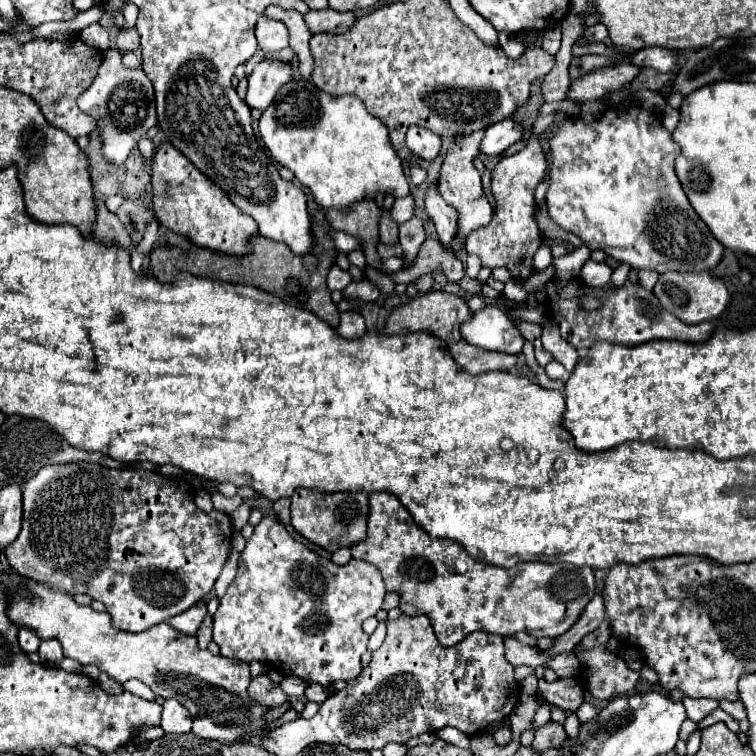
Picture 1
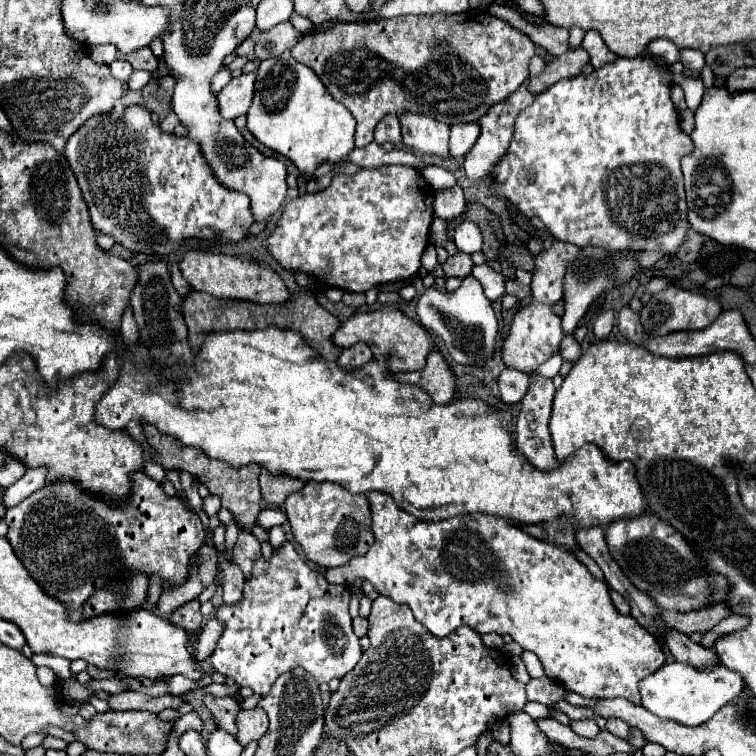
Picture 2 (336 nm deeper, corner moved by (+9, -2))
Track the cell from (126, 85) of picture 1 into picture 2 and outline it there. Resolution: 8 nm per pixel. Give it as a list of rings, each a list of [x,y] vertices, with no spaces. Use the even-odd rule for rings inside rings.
[[[117,58],[115,62],[111,62],[109,68],[111,68],[111,74],[113,74],[117,80],[123,80],[123,82],[129,80],[129,74],[131,74],[131,70],[133,70],[131,64],[129,64],[127,60],[121,60],[121,58]]]

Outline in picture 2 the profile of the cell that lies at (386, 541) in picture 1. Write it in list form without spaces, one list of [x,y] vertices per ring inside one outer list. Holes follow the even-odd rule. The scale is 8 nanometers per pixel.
[[[369,492],[367,494],[369,498],[369,504],[371,504],[371,514],[373,514],[373,534],[375,534],[375,544],[369,548],[369,552],[365,556],[357,556],[355,560],[349,560],[345,566],[331,568],[326,570],[325,577],[329,583],[344,585],[348,582],[355,582],[357,578],[363,578],[363,580],[369,580],[379,594],[383,596],[389,596],[397,602],[403,602],[403,604],[409,604],[409,608],[413,610],[415,618],[435,636],[443,638],[451,632],[455,632],[459,626],[471,626],[475,628],[479,634],[489,634],[489,632],[495,632],[499,636],[505,636],[509,634],[523,650],[531,650],[537,654],[537,658],[541,660],[543,664],[543,670],[545,670],[545,676],[553,678],[553,680],[559,680],[569,692],[577,692],[581,694],[583,698],[603,698],[603,696],[621,696],[621,698],[627,698],[631,700],[633,704],[641,704],[641,694],[639,694],[639,680],[653,674],[657,668],[661,668],[667,660],[667,654],[663,650],[663,646],[657,642],[655,636],[651,636],[647,630],[643,630],[637,620],[633,616],[625,616],[621,612],[617,612],[617,608],[613,606],[611,602],[611,596],[609,596],[609,586],[597,578],[591,576],[591,572],[571,554],[567,552],[563,546],[555,546],[555,544],[549,544],[549,542],[543,542],[539,538],[533,538],[529,536],[527,532],[519,530],[517,526],[497,518],[497,516],[487,516],[487,514],[463,514],[463,516],[453,516],[449,520],[441,520],[441,522],[423,522],[423,520],[417,520],[415,516],[407,514],[405,510],[397,508],[397,504],[391,500],[391,496],[383,494],[383,492]]]

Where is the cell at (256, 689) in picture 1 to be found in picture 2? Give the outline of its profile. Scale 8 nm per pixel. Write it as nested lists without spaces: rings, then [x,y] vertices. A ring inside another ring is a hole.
[[[251,708],[251,710],[241,710],[237,716],[237,742],[245,748],[249,742],[257,742],[269,726],[269,718],[263,710]]]

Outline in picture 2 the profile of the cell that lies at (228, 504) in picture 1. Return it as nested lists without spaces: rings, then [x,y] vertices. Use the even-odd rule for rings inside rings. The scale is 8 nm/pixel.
[[[265,508],[261,514],[259,514],[259,526],[263,528],[271,528],[271,526],[277,526],[277,524],[285,524],[287,522],[287,514],[285,510],[279,510],[279,508]]]

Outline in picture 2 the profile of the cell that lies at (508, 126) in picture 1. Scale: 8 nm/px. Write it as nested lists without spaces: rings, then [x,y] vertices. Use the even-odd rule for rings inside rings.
[[[475,122],[451,126],[451,140],[449,140],[451,156],[465,156],[465,152],[471,150],[477,138],[479,138],[479,126]]]

